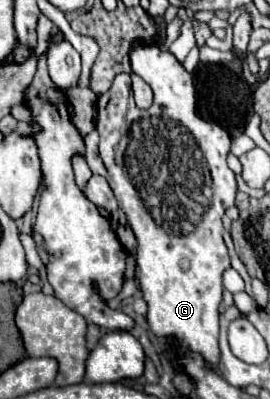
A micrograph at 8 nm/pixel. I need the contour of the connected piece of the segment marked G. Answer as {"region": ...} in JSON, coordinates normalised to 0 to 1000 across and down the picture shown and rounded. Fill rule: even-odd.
{"region":[[[507,108],[485,128],[485,173],[493,183],[522,188],[530,203],[544,203],[544,213],[567,223],[567,263],[552,273],[515,273],[515,283],[500,278],[500,263],[493,263],[493,233],[485,233],[485,198],[470,183],[448,183],[426,193],[411,223],[396,233],[374,238],[374,248],[359,253],[359,328],[367,328],[367,343],[374,343],[374,358],[367,358],[367,383],[374,383],[374,398],[389,404],[389,419],[404,429],[404,464],[419,469],[419,484],[433,489],[433,504],[441,504],[441,519],[456,524],[463,544],[470,544],[470,559],[478,569],[493,574],[500,594],[507,594],[507,669],[515,669],[515,719],[522,719],[522,734],[530,734],[530,749],[544,754],[544,810],[559,820],[559,835],[574,840],[574,850],[604,865],[596,870],[596,890],[641,910],[663,890],[693,890],[693,885],[730,885],[759,900],[767,920],[804,920],[811,910],[811,759],[819,759],[819,739],[826,739],[826,704],[819,704],[819,689],[833,674],[848,674],[848,639],[841,639],[841,619],[826,609],[826,559],[819,559],[819,544],[833,534],[841,519],[863,514],[870,504],[870,489],[878,489],[878,454],[870,454],[870,434],[841,419],[841,383],[848,383],[848,363],[856,363],[856,343],[848,333],[811,318],[804,308],[781,308],[781,303],[759,303],[730,288],[722,278],[722,213],[715,213],[715,188],[685,178],[685,168],[626,133],[626,128],[604,128],[589,123],[581,113],[559,113],[559,118],[537,118],[522,108]],[[670,644],[693,644],[707,654],[707,674],[700,679],[678,679],[663,669],[663,654]],[[619,855],[641,855],[641,865],[619,865]]]}

